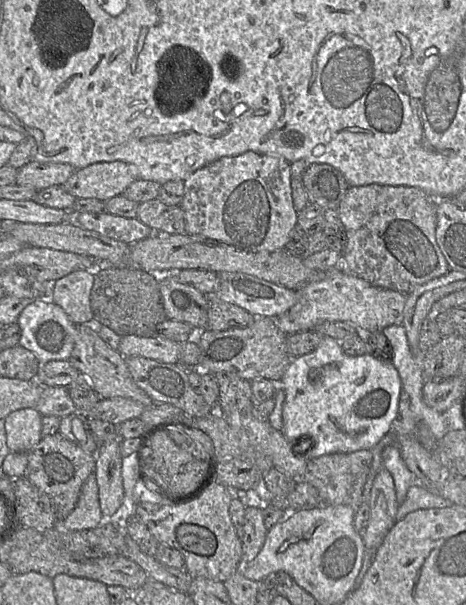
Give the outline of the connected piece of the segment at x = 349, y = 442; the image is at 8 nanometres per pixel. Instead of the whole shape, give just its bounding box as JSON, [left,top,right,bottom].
[278,336,401,460]

